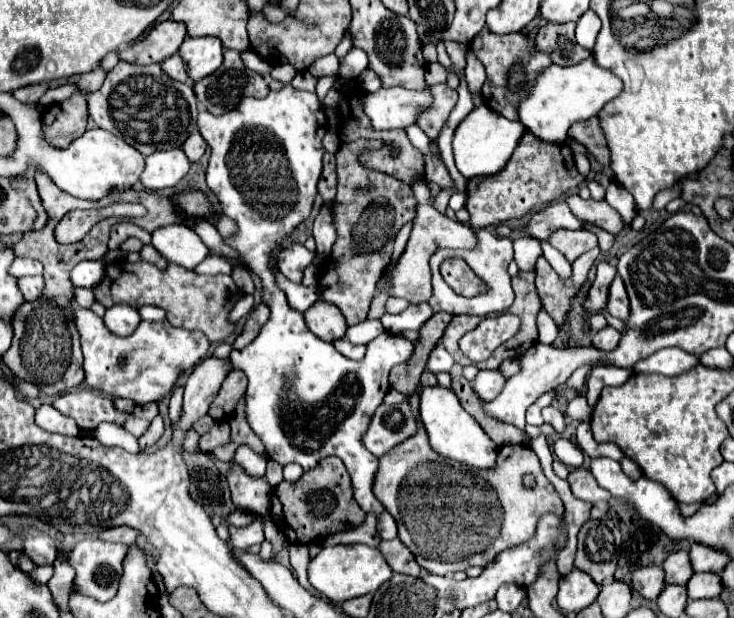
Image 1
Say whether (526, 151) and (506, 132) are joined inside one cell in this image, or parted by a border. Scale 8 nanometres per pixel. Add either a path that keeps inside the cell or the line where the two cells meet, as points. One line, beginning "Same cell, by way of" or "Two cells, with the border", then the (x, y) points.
Two cells, with the border (468, 179), (500, 172), (513, 155), (526, 129)

